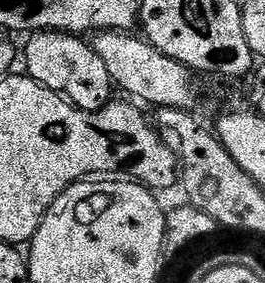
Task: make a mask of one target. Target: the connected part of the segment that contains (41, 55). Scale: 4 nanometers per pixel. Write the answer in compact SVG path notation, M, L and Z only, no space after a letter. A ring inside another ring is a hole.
M60 30L37 32L23 46L24 73L34 78L39 84L51 88L62 98L69 99L74 106L88 114L108 106L115 94L111 76L107 72L107 64L99 60L92 45L84 37L66 34ZM113 94L113 95L112 95Z

